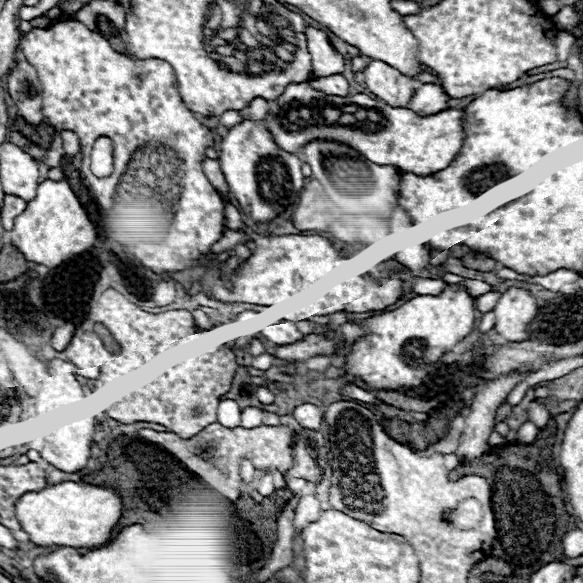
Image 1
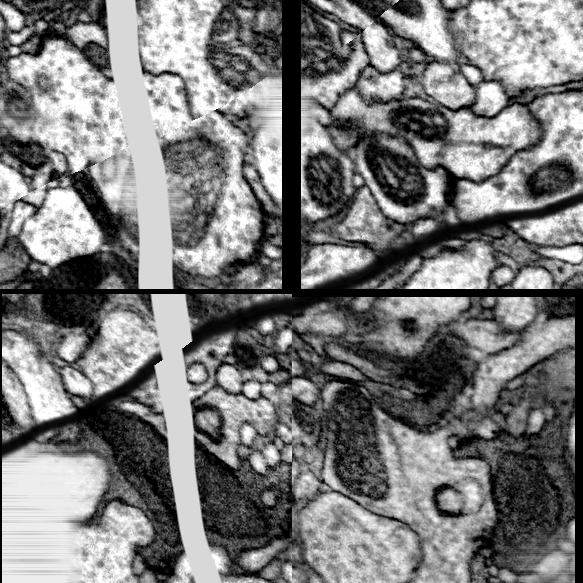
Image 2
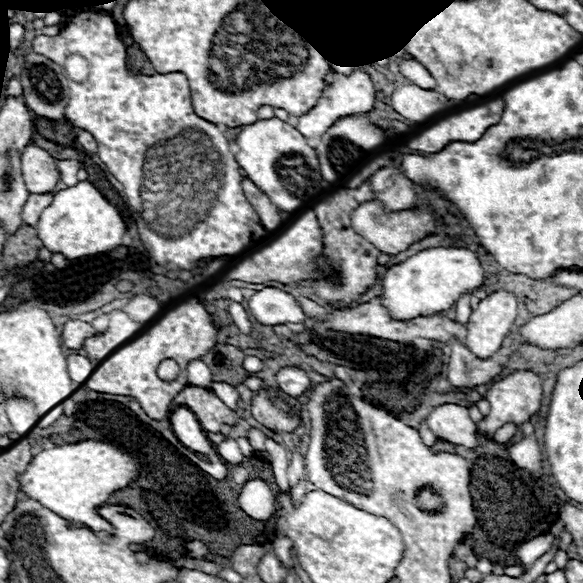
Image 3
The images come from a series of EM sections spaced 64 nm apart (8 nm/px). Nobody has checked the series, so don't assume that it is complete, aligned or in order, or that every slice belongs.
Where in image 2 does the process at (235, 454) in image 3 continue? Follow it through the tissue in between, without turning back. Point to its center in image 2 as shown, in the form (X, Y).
(257, 457)

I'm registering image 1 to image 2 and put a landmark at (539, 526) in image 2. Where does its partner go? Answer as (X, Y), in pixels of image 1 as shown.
(534, 537)

